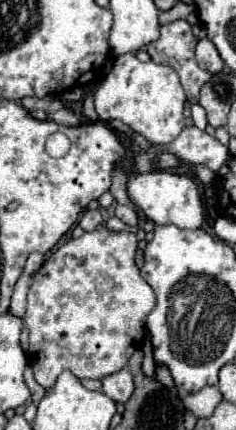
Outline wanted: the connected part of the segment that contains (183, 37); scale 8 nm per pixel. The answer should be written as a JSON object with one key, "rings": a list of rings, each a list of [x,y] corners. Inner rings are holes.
{"rings":[[[183,19],[163,25],[161,37],[147,45],[151,61],[173,67],[177,71],[189,103],[197,103],[199,89],[211,79],[209,71],[199,69],[195,61],[195,47],[197,39],[191,31],[191,25]]]}

